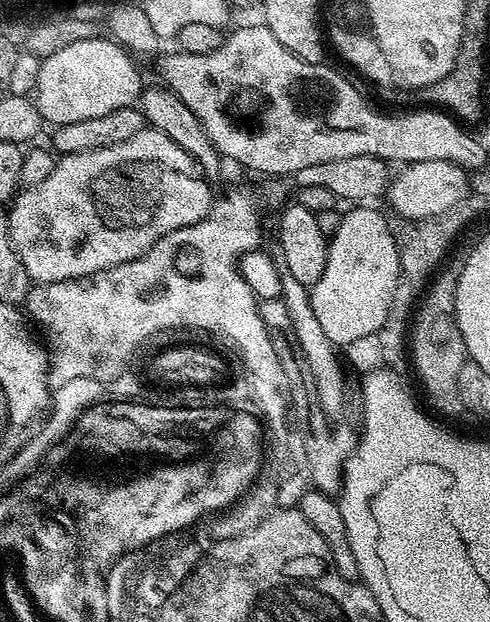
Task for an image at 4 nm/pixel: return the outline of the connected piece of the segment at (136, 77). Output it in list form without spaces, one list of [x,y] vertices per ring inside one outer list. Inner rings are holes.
[[[103,36],[62,47],[58,55],[45,57],[40,63],[34,100],[40,108],[41,118],[47,124],[49,121],[50,126],[57,127],[107,115],[118,108],[135,106],[142,92],[140,73],[136,67],[137,62],[128,49]]]

